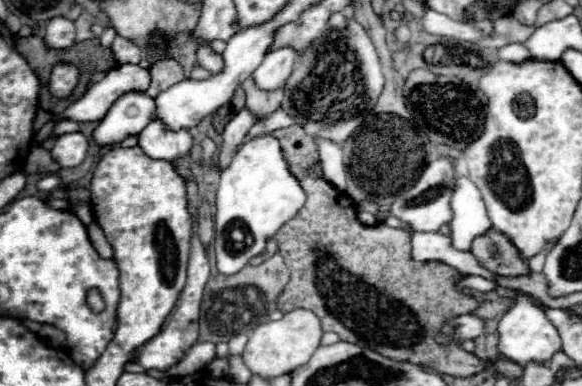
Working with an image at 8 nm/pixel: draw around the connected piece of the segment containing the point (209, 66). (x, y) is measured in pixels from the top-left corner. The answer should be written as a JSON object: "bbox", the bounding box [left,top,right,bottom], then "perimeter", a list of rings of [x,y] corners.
{"bbox":[196,46,224,72],"perimeter":[[[198,46],[196,58],[198,58],[198,64],[202,68],[206,68],[208,72],[220,72],[222,66],[224,66],[222,56],[218,52],[214,52],[212,48],[208,48],[208,46]]]}

